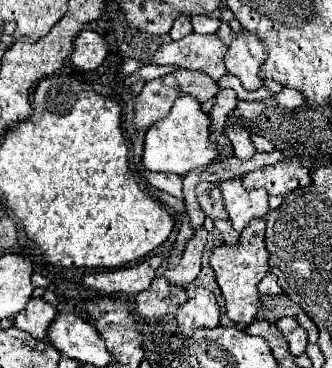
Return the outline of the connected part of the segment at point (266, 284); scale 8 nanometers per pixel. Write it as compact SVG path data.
M267 272L267 276L259 282L259 292L261 292L261 294L271 294L271 296L281 294L281 288L279 288L279 284L277 284L277 276L271 274L271 272Z

